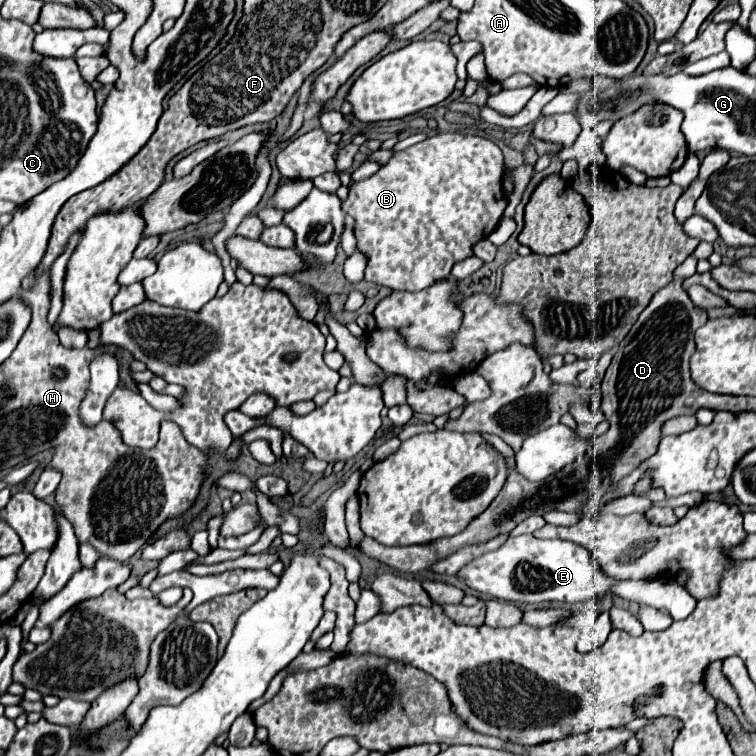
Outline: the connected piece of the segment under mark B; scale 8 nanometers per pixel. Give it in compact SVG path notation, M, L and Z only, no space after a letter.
M444 132L444 134L436 134L436 136L430 136L426 138L424 142L418 142L402 152L396 152L388 164L384 164L376 174L372 174L370 178L358 182L358 184L352 184L350 186L350 194L346 198L346 202L342 204L342 208L354 216L356 220L356 240L358 240L358 250L362 250L366 256L368 256L368 266L366 266L366 272L364 272L364 280L372 280L376 284L382 284L386 288L392 288L392 290L410 290L410 292L416 292L416 290L422 290L430 284L434 284L436 280L442 280L442 278L448 278L450 276L450 270L452 270L452 264L462 260L462 258L468 258L472 254L472 244L476 244L478 240L486 238L498 224L506 204L508 204L508 198L506 198L506 192L502 188L502 176L504 176L504 156L502 156L502 150L488 138L480 138L480 136L470 136L470 134L460 134L460 132Z

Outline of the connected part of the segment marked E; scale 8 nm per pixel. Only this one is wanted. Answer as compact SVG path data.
M524 534L518 538L508 536L508 540L494 552L488 552L470 564L466 564L458 576L474 588L476 592L508 600L508 602L568 602L568 604L584 604L590 600L602 600L606 596L614 596L612 588L620 580L612 580L612 576L604 576L604 570L598 564L592 564L590 552L584 546L576 546L566 540L544 540L532 534Z

